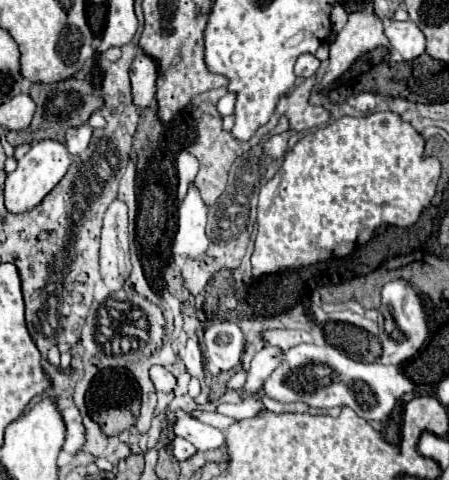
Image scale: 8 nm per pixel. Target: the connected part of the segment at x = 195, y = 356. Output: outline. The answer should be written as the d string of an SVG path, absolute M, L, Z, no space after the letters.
M190 338L186 342L186 348L182 350L180 356L182 356L182 362L184 362L188 374L202 380L204 378L204 362L202 362L202 352L200 352L196 338Z

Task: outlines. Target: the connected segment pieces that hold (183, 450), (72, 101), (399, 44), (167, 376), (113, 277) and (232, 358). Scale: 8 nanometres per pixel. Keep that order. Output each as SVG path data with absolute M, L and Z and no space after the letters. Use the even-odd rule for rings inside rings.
M176 436L176 438L172 438L170 446L172 446L172 452L174 452L176 460L186 460L186 458L190 458L190 456L196 452L196 448L194 448L188 440L178 438L178 436Z
M64 80L58 84L32 84L30 96L36 102L34 118L28 128L18 130L18 132L10 130L6 134L6 140L12 146L20 146L20 144L36 142L36 140L46 140L46 138L54 138L58 142L64 142L64 134L68 128L82 126L90 118L90 114L102 106L102 98L92 96L92 86L86 80ZM38 86L42 86L42 88L38 88Z
M392 20L384 28L384 34L388 36L392 48L398 50L404 60L414 60L414 58L418 58L424 52L424 42L426 42L424 34L410 20L406 20L406 22Z
M152 366L150 368L150 380L154 382L156 390L160 390L160 392L172 392L172 388L176 384L176 378L162 366Z
M114 200L104 216L100 240L100 274L110 292L120 290L130 274L128 208L122 200Z
M216 322L204 332L204 356L220 370L232 370L240 364L244 352L244 334L236 322Z

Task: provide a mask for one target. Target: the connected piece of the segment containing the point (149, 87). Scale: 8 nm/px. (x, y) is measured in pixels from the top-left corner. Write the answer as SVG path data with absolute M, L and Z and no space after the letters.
M140 54L134 58L130 66L130 82L132 82L132 100L138 108L154 106L156 96L156 64Z

